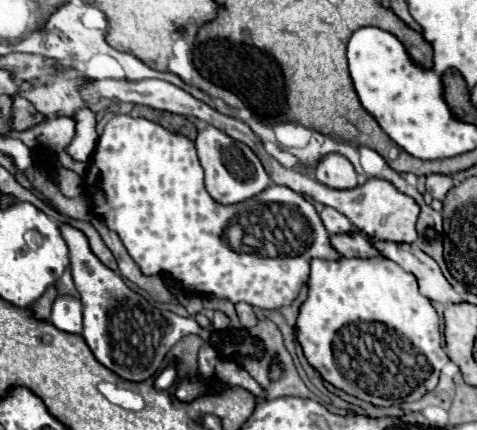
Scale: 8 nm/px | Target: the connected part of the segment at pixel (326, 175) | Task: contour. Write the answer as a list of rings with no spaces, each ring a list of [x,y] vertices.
[[[341,154],[325,156],[315,168],[315,178],[335,190],[351,190],[359,184],[353,164]]]

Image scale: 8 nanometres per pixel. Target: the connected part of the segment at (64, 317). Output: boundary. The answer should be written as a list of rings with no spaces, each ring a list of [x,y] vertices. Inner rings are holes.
[[[57,296],[51,306],[51,324],[63,332],[81,334],[83,316],[81,316],[81,300],[73,296]]]

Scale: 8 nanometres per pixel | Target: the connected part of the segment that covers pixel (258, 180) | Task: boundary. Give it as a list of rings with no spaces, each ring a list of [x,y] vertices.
[[[213,126],[207,130],[201,130],[195,146],[197,146],[199,162],[201,162],[203,174],[205,174],[205,178],[203,178],[205,188],[217,204],[223,204],[223,206],[239,204],[239,202],[263,192],[271,184],[271,178],[267,176],[265,168],[261,166],[259,158],[253,154],[253,150],[249,146],[245,146],[243,142],[229,138],[225,132],[221,132]]]

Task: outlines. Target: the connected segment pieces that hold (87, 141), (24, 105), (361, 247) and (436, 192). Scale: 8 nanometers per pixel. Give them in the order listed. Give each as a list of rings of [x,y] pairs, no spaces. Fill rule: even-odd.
[[[81,110],[75,116],[77,122],[77,134],[73,138],[73,142],[67,146],[67,152],[81,162],[89,162],[91,160],[91,152],[95,152],[95,144],[97,144],[97,132],[95,132],[95,124],[93,124],[93,114],[89,110]]]
[[[13,96],[13,110],[15,110],[15,118],[13,118],[15,130],[27,130],[39,124],[41,120],[45,120],[45,116],[23,96]]]
[[[331,234],[331,244],[345,258],[375,258],[381,252],[363,234]]]
[[[431,174],[431,176],[427,176],[427,192],[433,198],[443,202],[451,188],[453,188],[453,178],[451,176],[445,176],[445,174]]]

